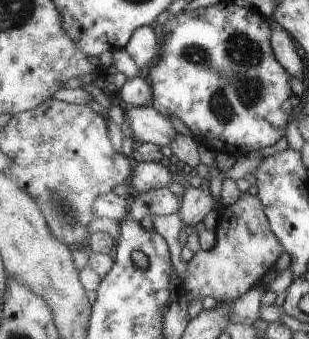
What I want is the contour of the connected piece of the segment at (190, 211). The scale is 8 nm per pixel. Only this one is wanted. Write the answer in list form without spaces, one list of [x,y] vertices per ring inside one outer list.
[[[202,182],[199,188],[185,184],[182,201],[176,212],[179,213],[183,226],[189,230],[201,222],[209,211],[216,211],[216,202],[219,204],[220,201],[213,200],[207,182]]]

